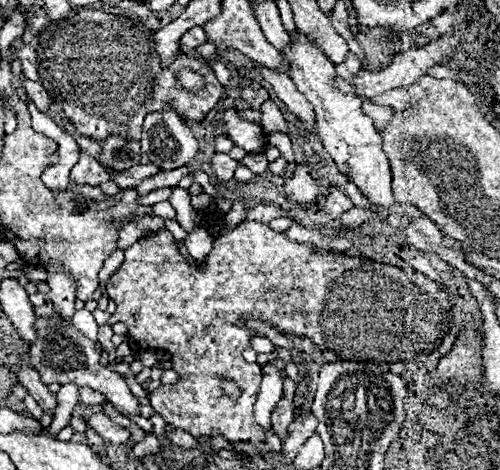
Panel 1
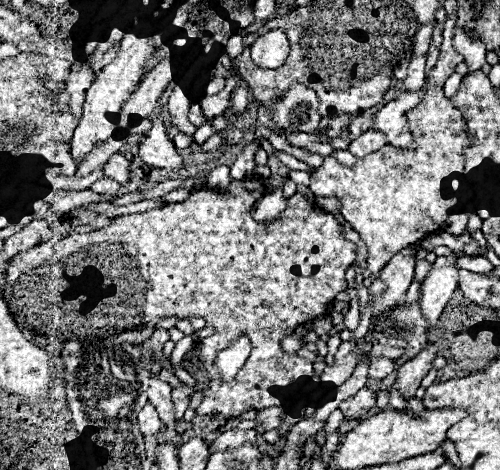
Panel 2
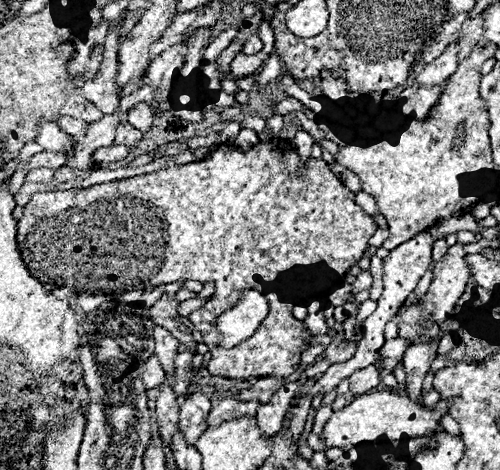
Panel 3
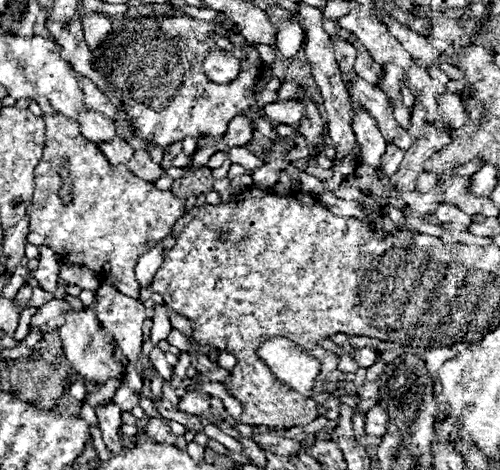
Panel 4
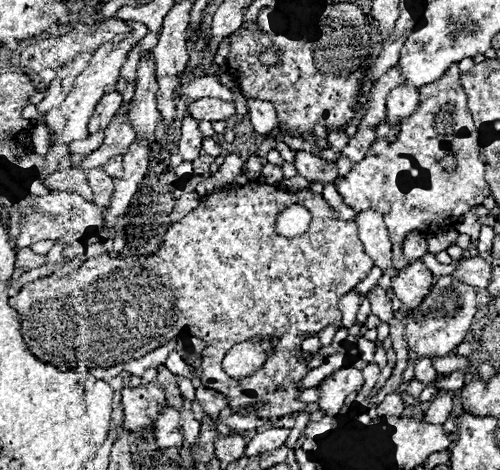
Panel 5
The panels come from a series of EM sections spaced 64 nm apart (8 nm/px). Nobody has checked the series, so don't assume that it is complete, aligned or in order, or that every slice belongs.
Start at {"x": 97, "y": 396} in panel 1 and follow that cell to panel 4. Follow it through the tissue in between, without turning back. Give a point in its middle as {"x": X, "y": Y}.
{"x": 124, "y": 397}

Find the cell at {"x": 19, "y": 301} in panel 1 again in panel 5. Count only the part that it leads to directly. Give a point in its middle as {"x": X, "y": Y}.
{"x": 439, "y": 325}

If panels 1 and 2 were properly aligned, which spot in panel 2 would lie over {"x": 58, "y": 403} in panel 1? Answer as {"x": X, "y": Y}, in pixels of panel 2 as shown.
{"x": 405, "y": 372}

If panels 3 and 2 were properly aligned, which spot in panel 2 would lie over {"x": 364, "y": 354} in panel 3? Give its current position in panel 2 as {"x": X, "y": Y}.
{"x": 355, "y": 380}

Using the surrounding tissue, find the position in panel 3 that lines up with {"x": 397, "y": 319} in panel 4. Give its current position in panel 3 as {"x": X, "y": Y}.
{"x": 128, "y": 269}

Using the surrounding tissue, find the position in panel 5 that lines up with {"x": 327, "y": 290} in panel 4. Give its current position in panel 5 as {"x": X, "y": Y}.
{"x": 204, "y": 292}

